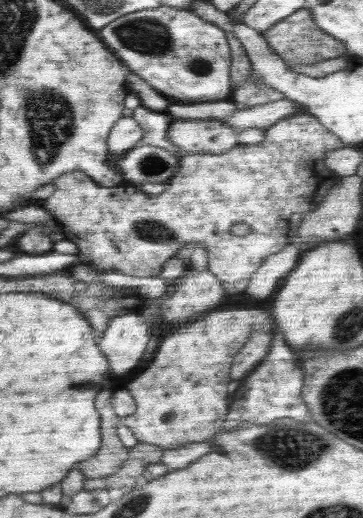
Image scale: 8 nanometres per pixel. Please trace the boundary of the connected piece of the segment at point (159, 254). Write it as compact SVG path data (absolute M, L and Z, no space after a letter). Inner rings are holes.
M298 112L297 114L290 115L285 119L279 120L276 124L269 126L266 129L266 137L262 142L260 142L260 148L258 144L256 145L237 145L236 148L224 152L224 154L183 154L179 158L178 168L176 169L175 175L172 176L166 182L166 188L162 194L146 194L144 191L139 190L133 184L112 186L112 188L100 186L96 181L93 181L88 174L84 171L72 171L70 174L60 175L60 178L54 179L54 193L47 199L42 200L41 206L44 206L44 209L52 214L52 217L56 218L55 222L58 222L57 226L60 226L62 234L64 234L64 239L74 242L78 247L78 256L80 256L80 264L96 270L96 272L106 272L108 270L123 272L128 276L136 277L153 277L154 275L159 275L162 272L164 263L168 259L171 259L172 256L176 254L184 246L184 244L202 244L206 248L206 254L208 254L208 268L220 282L222 282L222 288L225 290L226 295L238 294L248 287L248 281L250 277L254 274L254 271L262 265L264 259L272 254L280 252L284 246L288 245L288 220L292 214L300 214L300 216L306 217L312 212L317 210L318 204L328 196L328 188L336 186L338 180L341 176L334 173L330 168L324 165L324 158L332 150L338 150L343 148L341 141L332 134L328 129L324 128L320 124L319 120L310 114L305 112ZM234 224L248 224L250 226L250 233L244 235L243 237L236 236L230 233L232 226Z

